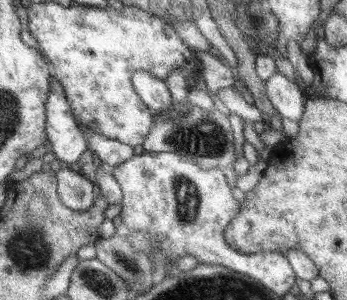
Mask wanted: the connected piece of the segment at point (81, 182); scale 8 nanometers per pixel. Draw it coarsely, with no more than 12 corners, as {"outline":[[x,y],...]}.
{"outline":[[56,172],[58,195],[67,208],[86,212],[98,194],[80,172]]}

